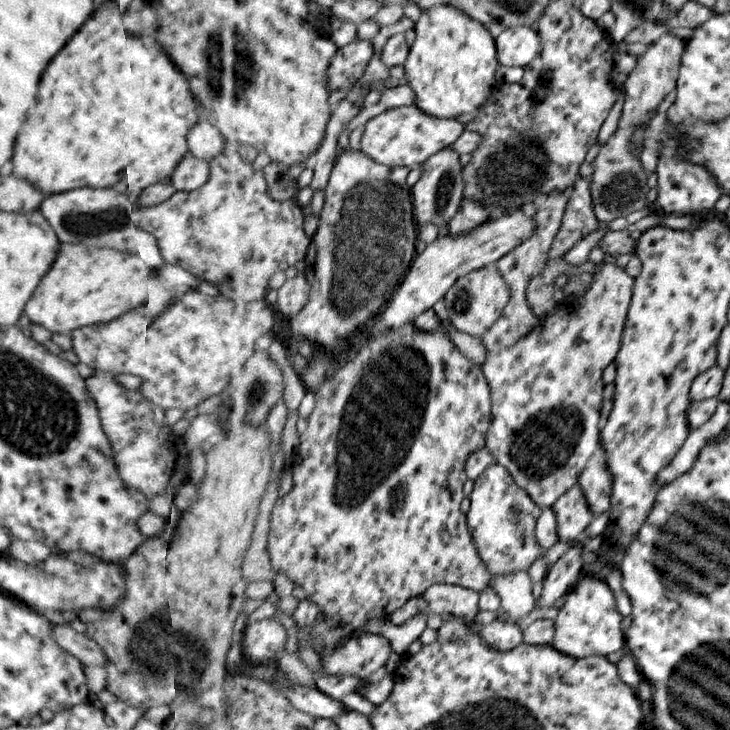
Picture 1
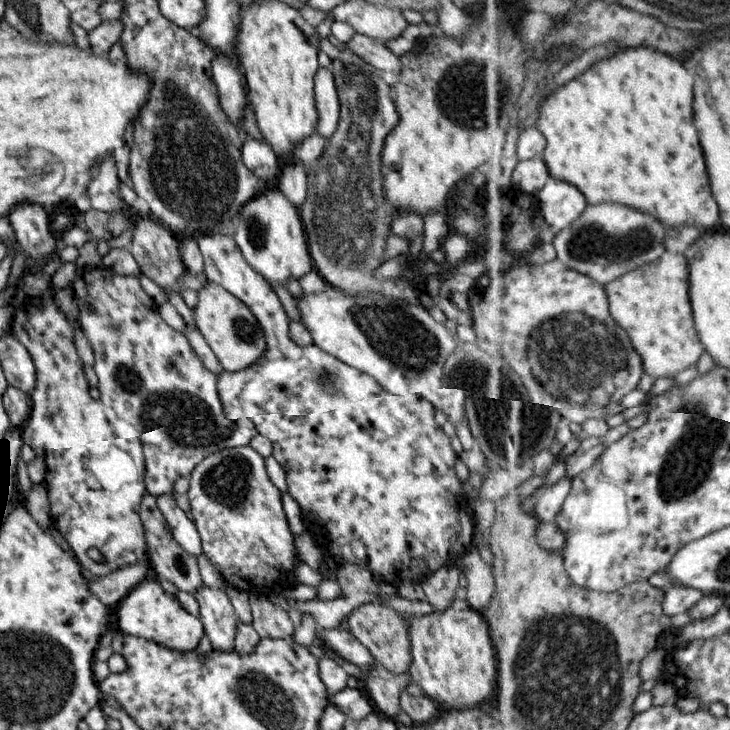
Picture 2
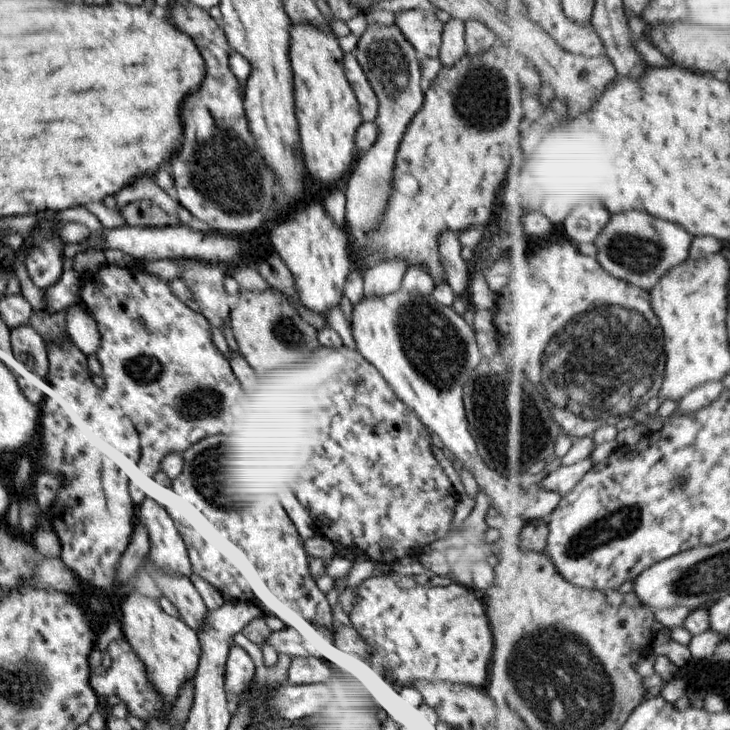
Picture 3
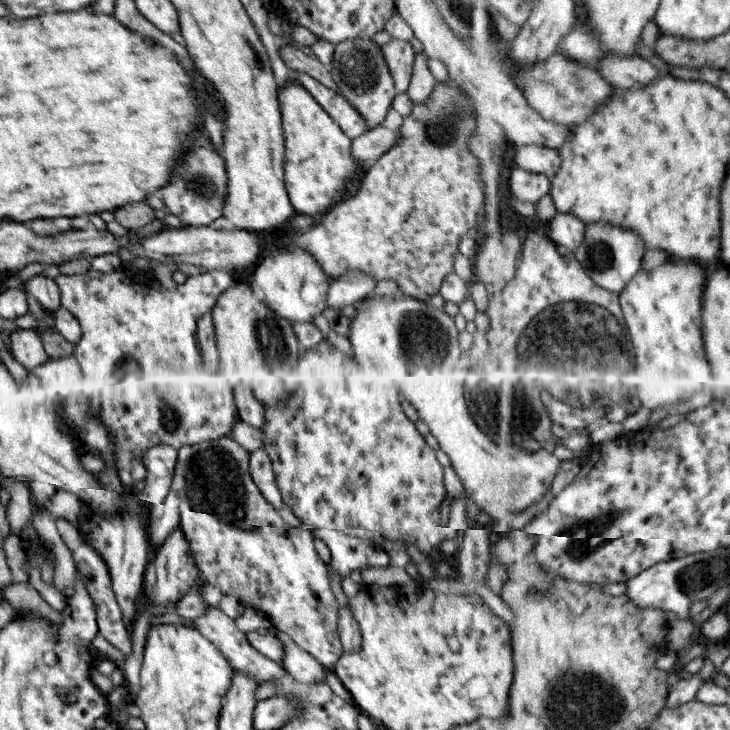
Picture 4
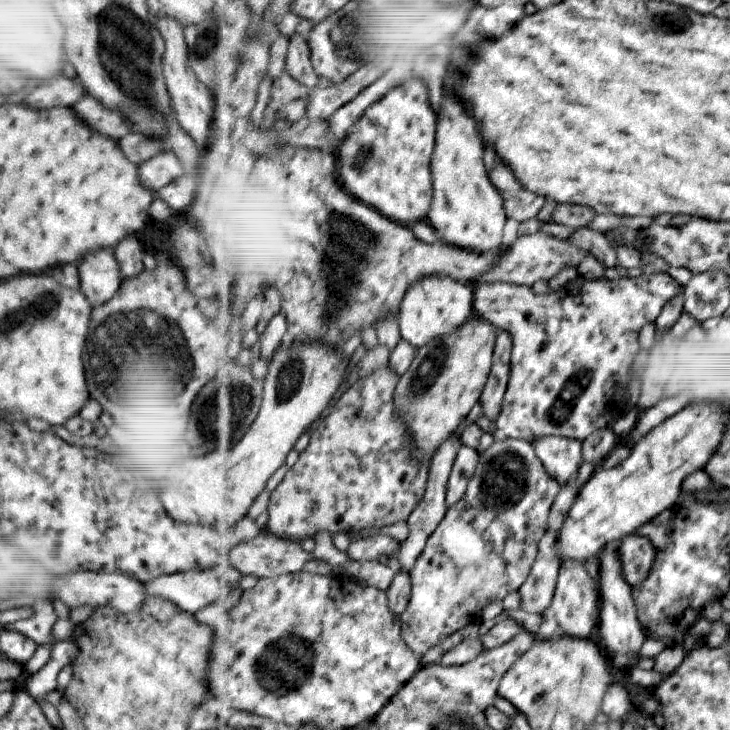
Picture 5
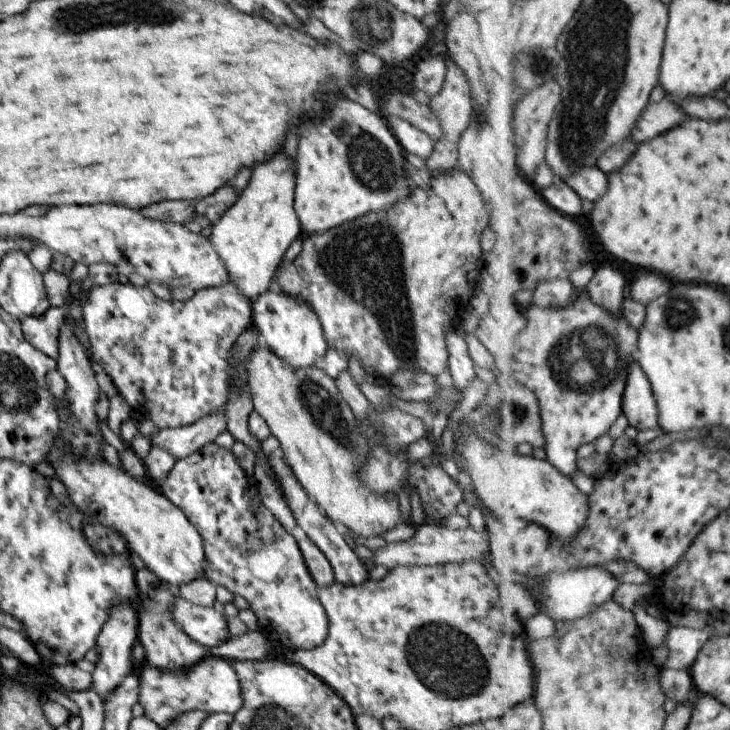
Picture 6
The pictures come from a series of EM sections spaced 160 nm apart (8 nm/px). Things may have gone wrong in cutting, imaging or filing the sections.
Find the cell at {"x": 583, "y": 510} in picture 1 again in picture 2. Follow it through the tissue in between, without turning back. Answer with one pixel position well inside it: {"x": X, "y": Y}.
{"x": 184, "y": 533}

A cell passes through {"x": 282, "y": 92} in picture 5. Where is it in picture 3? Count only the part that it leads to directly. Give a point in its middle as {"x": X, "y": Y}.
{"x": 452, "y": 48}

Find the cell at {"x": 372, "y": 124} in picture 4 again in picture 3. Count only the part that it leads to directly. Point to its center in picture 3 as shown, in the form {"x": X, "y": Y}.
{"x": 390, "y": 65}

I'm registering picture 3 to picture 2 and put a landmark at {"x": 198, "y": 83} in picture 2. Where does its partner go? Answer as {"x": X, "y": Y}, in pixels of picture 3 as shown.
{"x": 228, "y": 73}

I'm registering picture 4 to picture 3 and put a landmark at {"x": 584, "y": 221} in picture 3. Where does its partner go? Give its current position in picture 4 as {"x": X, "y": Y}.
{"x": 555, "y": 220}

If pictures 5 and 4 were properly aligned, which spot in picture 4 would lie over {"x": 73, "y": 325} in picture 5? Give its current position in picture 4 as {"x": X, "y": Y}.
{"x": 634, "y": 324}

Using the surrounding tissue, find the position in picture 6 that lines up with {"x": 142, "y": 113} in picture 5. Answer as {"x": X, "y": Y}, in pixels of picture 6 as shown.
{"x": 587, "y": 113}

